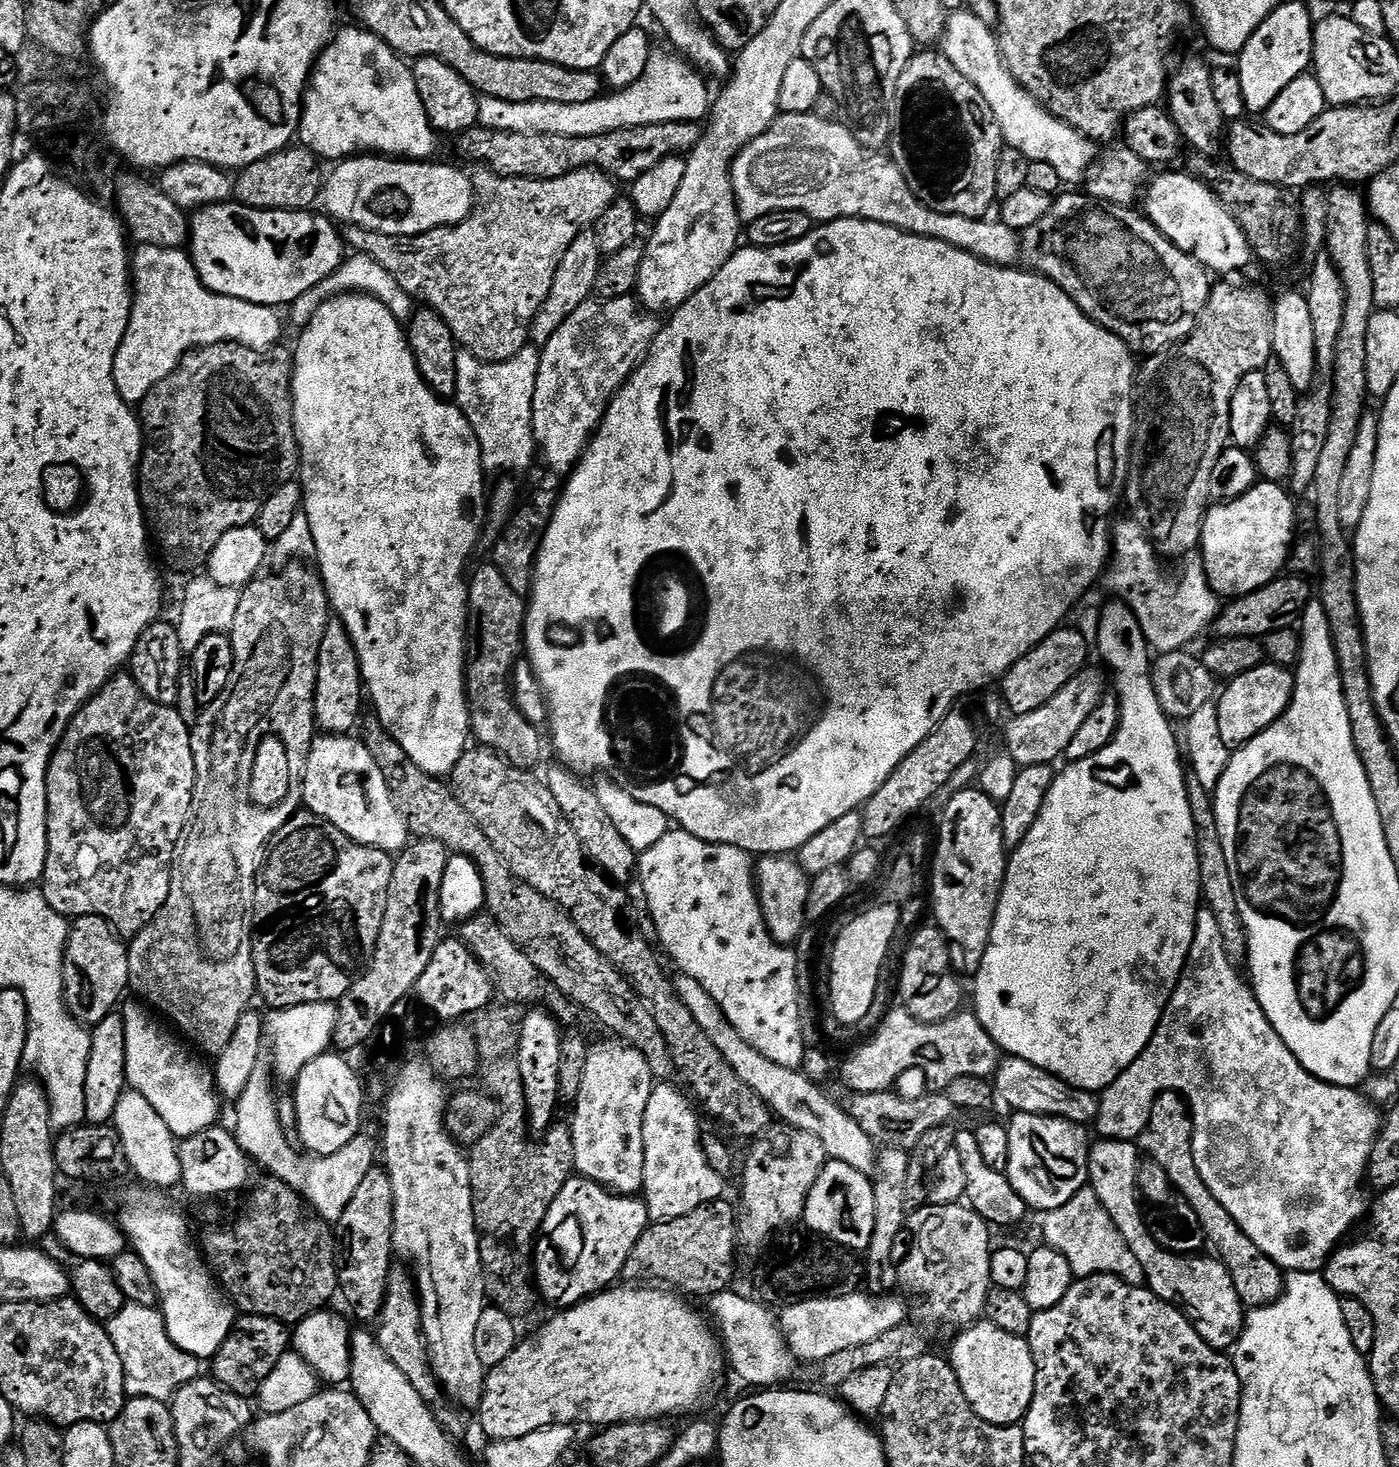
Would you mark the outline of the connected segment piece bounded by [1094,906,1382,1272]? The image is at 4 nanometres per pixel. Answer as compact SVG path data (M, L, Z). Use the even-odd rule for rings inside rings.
M1201 907L1200 911L1196 913L1196 929L1194 930L1194 942L1190 946L1190 954L1184 963L1184 973L1180 976L1180 981L1176 983L1174 994L1170 998L1170 1002L1166 1006L1166 1010L1162 1014L1159 1026L1154 1030L1154 1034L1150 1038L1150 1042L1142 1050L1142 1054L1134 1061L1129 1068L1122 1073L1110 1087L1105 1088L1103 1092L1099 1093L1098 1103L1096 1106L1096 1119L1094 1121L1094 1128L1100 1131L1099 1135L1105 1140L1131 1140L1133 1142L1139 1141L1141 1134L1144 1132L1145 1126L1148 1124L1150 1118L1150 1110L1154 1106L1154 1102L1164 1092L1179 1092L1185 1100L1188 1101L1188 1107L1192 1110L1192 1149L1194 1150L1194 1162L1198 1166L1198 1174L1202 1174L1202 1182L1206 1182L1206 1186L1210 1186L1210 1194L1214 1194L1214 1198L1218 1198L1218 1202L1222 1202L1222 1206L1226 1206L1226 1210L1230 1214L1230 1218L1234 1218L1234 1222L1248 1235L1250 1242L1254 1242L1254 1246L1258 1246L1258 1250L1262 1250L1262 1254L1266 1254L1281 1270L1288 1272L1320 1272L1324 1265L1327 1264L1329 1258L1332 1257L1333 1252L1345 1243L1348 1231L1359 1222L1360 1219L1367 1217L1370 1212L1370 1200L1364 1197L1364 1188L1366 1184L1366 1169L1368 1167L1368 1159L1372 1156L1372 1148L1376 1145L1376 1137L1382 1127L1381 1113L1376 1113L1378 1110L1377 1105L1372 1102L1365 1095L1363 1091L1354 1088L1343 1088L1337 1084L1328 1084L1325 1080L1319 1080L1316 1076L1311 1076L1302 1065L1298 1062L1298 1058L1294 1058L1292 1051L1286 1046L1286 1042L1282 1042L1282 1038L1274 1030L1274 1026L1266 1018L1266 1014L1262 1010L1262 1006L1256 1001L1256 994L1252 991L1249 981L1244 980L1239 976L1237 965L1232 964L1230 958L1227 957L1226 950L1223 949L1223 942L1221 931L1218 930L1218 923L1214 914L1211 913L1209 908Z

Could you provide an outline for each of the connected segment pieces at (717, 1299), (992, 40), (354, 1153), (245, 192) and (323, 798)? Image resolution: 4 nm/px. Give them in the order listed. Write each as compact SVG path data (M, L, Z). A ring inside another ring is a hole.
M736 1290L720 1292L711 1297L711 1319L718 1329L722 1348L726 1353L727 1367L736 1371L738 1379L753 1384L753 1389L764 1390L769 1386L779 1385L776 1384L779 1380L790 1379L792 1371L798 1367L798 1361L784 1343L777 1313L772 1313L767 1303L757 1300L747 1300L746 1297L739 1296Z
M967 10L951 13L944 27L942 51L945 58L954 62L954 66L958 66L974 86L978 86L982 98L986 98L986 106L990 106L998 122L1007 147L1026 154L1029 162L1037 160L1054 166L1054 170L1058 170L1058 178L1065 185L1076 184L1079 180L1081 183L1087 177L1088 169L1098 159L1097 145L1076 128L1059 120L1012 77L1000 52L997 33L989 24Z
M259 1066L253 1072L242 1090L241 1096L235 1101L236 1128L234 1135L246 1153L255 1163L265 1168L269 1177L281 1180L283 1184L289 1184L298 1195L314 1209L325 1224L334 1226L338 1218L350 1206L350 1198L358 1191L362 1178L370 1174L370 1170L377 1163L378 1148L372 1145L372 1140L365 1134L357 1134L351 1144L344 1147L342 1159L344 1168L332 1168L338 1162L336 1156L318 1156L315 1154L299 1156L292 1149L293 1141L283 1136L279 1128L278 1110L276 1109L277 1093L272 1093L272 1080L264 1066Z
M289 146L254 162L250 166L239 169L235 177L235 199L245 208L257 208L263 212L304 212L312 203L319 201L322 196L322 172L320 176L321 161L303 146Z
M320 734L313 739L304 775L303 807L338 826L338 830L354 842L399 854L410 843L408 827L390 798L378 762L374 762L370 750L366 750L363 739L354 737L352 734Z

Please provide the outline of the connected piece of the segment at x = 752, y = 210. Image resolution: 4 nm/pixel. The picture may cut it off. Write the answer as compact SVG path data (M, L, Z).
M785 112L777 116L776 121L766 130L766 134L754 138L754 142L747 144L732 164L732 185L740 219L751 222L771 212L804 212L813 222L873 220L915 236L941 240L958 250L966 250L966 254L974 254L988 264L1012 266L1021 259L1022 236L1017 229L1006 226L996 218L962 218L962 214L942 214L926 206L914 194L914 190L910 190L898 166L893 164L887 155L880 155L884 154L873 154L869 149L863 148L843 123L823 121L822 118L807 112Z

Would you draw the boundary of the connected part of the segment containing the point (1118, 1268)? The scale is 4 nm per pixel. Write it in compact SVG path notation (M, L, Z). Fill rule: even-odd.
M1090 1186L1078 1190L1066 1206L1058 1206L1058 1210L1043 1213L1044 1240L1049 1248L1058 1250L1070 1262L1073 1277L1103 1276L1105 1274L1116 1276L1128 1284L1143 1285L1145 1283L1142 1266L1130 1254L1130 1246L1122 1238L1118 1226L1106 1214L1098 1194Z

